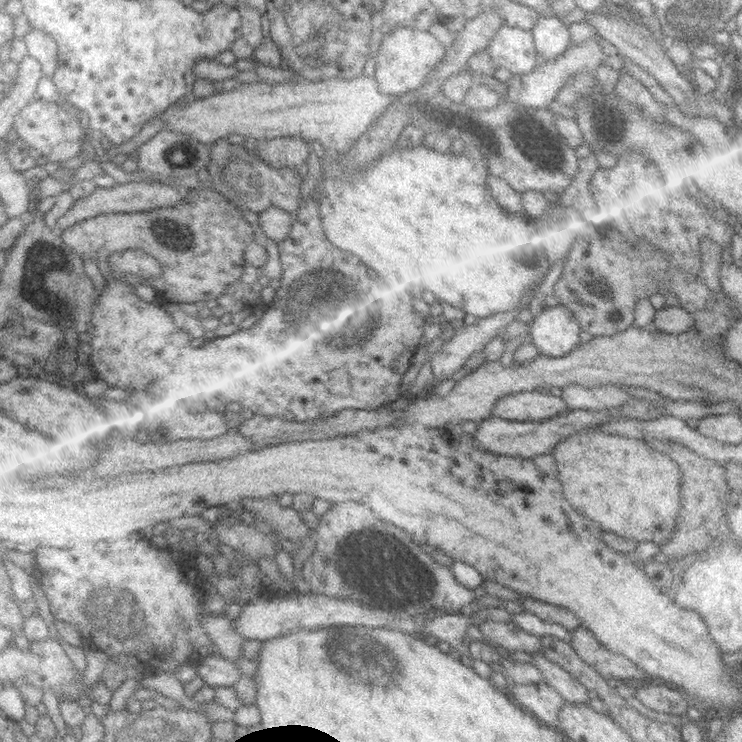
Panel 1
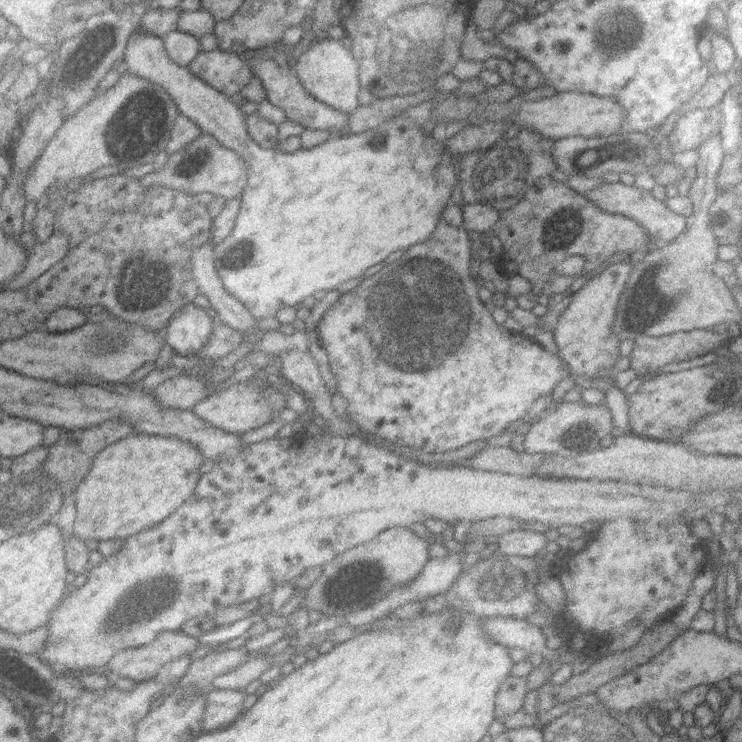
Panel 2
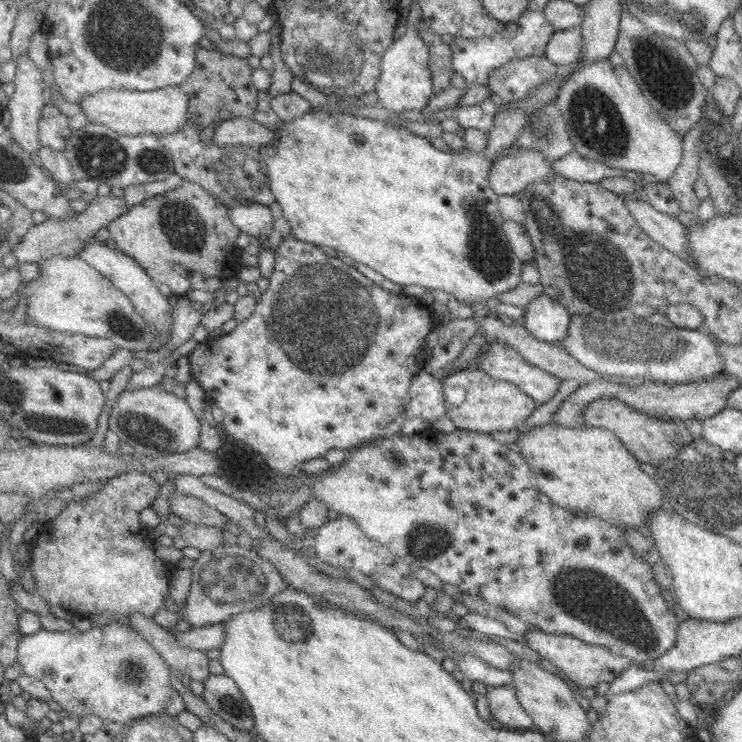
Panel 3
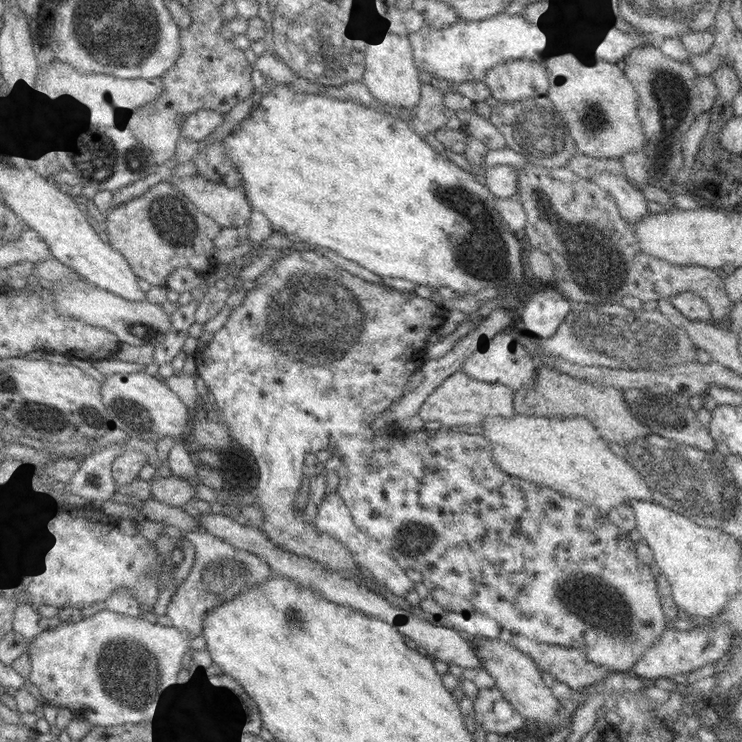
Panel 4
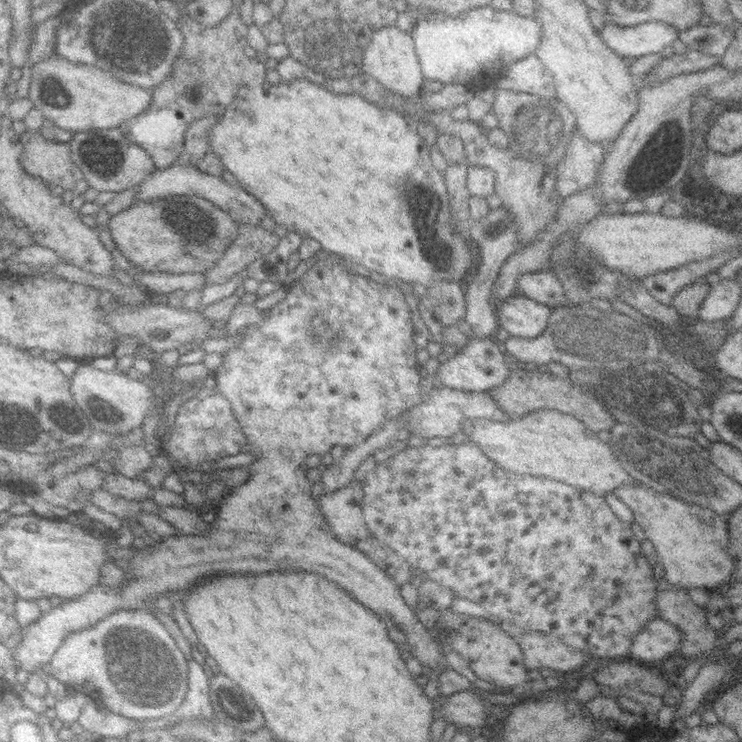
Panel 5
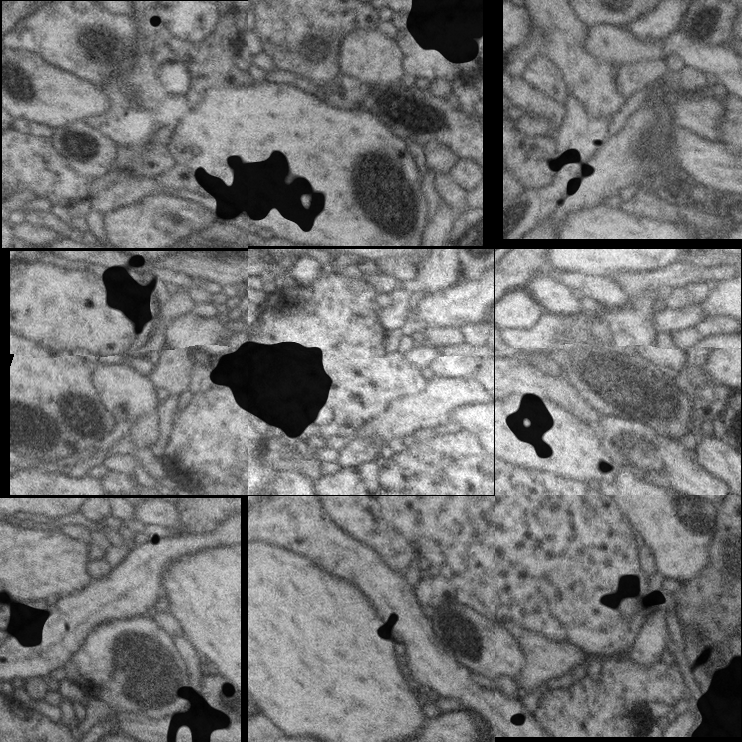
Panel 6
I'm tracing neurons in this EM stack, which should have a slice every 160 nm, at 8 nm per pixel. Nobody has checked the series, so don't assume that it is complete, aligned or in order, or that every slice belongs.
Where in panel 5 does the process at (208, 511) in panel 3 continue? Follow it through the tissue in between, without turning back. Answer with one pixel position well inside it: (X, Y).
(129, 489)

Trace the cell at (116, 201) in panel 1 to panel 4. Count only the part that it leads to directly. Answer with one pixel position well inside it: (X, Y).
(33, 247)

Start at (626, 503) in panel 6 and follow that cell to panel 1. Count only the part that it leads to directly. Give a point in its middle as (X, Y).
(733, 591)

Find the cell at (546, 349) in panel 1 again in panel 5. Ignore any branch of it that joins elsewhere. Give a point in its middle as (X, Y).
(519, 317)

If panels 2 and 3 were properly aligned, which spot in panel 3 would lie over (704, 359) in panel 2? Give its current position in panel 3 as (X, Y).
(37, 359)

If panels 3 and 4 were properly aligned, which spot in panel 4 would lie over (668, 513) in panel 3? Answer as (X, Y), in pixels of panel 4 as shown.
(671, 516)

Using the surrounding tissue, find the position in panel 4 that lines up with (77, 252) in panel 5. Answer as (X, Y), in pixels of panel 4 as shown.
(81, 256)

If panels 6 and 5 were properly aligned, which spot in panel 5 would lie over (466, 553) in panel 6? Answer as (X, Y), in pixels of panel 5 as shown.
(451, 555)

